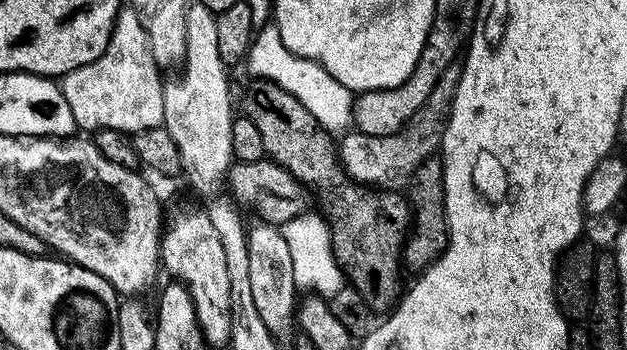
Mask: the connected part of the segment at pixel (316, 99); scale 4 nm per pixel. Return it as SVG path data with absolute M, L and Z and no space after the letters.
M267 25L259 35L257 32L253 36L248 52L249 63L251 76L265 77L273 83L278 83L284 89L288 89L288 93L292 93L292 97L296 97L300 105L304 105L304 109L308 109L308 113L312 113L312 117L316 117L316 121L326 131L342 133L351 126L355 96L313 59L301 59L299 55L291 53L282 44L277 27Z

